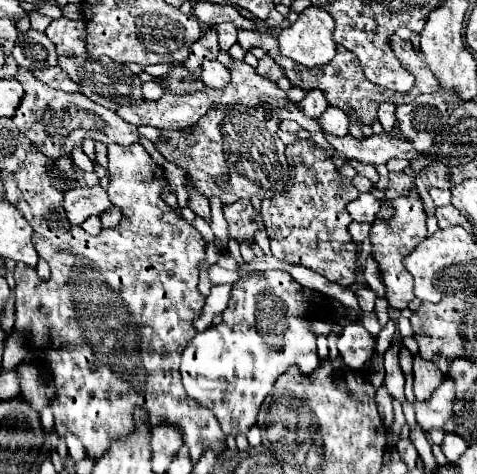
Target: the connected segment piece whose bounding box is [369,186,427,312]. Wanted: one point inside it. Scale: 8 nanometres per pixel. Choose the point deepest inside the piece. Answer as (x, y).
(392, 239)

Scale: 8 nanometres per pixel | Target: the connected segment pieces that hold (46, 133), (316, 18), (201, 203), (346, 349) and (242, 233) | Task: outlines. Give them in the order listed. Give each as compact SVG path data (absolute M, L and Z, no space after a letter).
M19 68L15 78L23 84L25 96L23 96L23 102L19 104L19 108L11 120L15 122L19 132L25 138L29 138L33 142L33 146L41 154L45 154L47 158L59 158L64 154L71 156L73 148L81 146L85 138L91 138L91 140L103 142L103 144L117 142L123 146L139 142L139 138L141 138L137 126L127 124L123 118L119 118L119 114L91 102L81 92L69 94L63 90L49 88L47 84L35 80L33 74L23 68Z
M309 6L299 14L299 20L279 34L279 50L283 56L301 66L313 68L331 62L337 52L333 40L335 22L323 8Z
M187 178L187 190L189 190L189 208L197 216L201 216L201 218L205 218L209 222L211 220L211 214L209 214L209 198L203 196L203 194L199 194L199 190L195 190L195 184L189 178Z
M347 326L341 334L341 354L349 370L361 370L373 356L375 338L363 326Z
M239 200L231 206L223 206L223 216L229 224L229 238L237 240L239 244L255 244L255 232L263 230L263 220L259 210L253 208L249 200Z

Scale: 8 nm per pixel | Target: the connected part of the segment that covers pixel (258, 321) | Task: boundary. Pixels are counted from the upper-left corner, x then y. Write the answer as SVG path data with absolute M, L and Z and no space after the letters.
M279 270L253 274L245 282L233 286L229 306L223 312L223 322L197 334L187 344L181 354L181 376L185 392L189 398L197 400L201 406L207 406L215 414L223 434L247 434L249 428L257 422L259 408L265 396L271 392L275 380L291 366L297 366L299 372L307 376L317 368L317 336L307 324L307 320L311 320L307 319L309 309L310 299L301 294L299 284L289 274Z

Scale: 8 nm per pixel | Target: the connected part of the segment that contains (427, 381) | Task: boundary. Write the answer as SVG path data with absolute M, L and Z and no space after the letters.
M419 356L413 358L413 390L419 402L425 402L427 398L431 398L433 390L439 386L443 378L445 376L433 362L427 362Z

